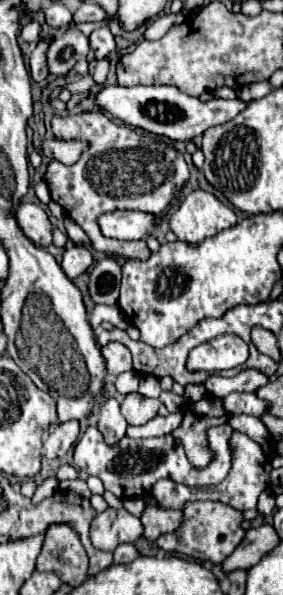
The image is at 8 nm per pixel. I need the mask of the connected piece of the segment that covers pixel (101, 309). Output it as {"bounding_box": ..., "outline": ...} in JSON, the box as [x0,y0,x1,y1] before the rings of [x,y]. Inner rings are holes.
{"bounding_box":[90,305,128,329],"outline":[[[96,305],[96,309],[90,315],[90,323],[96,329],[102,321],[110,321],[120,327],[120,323],[128,323],[124,311],[120,311],[118,305]]]}

